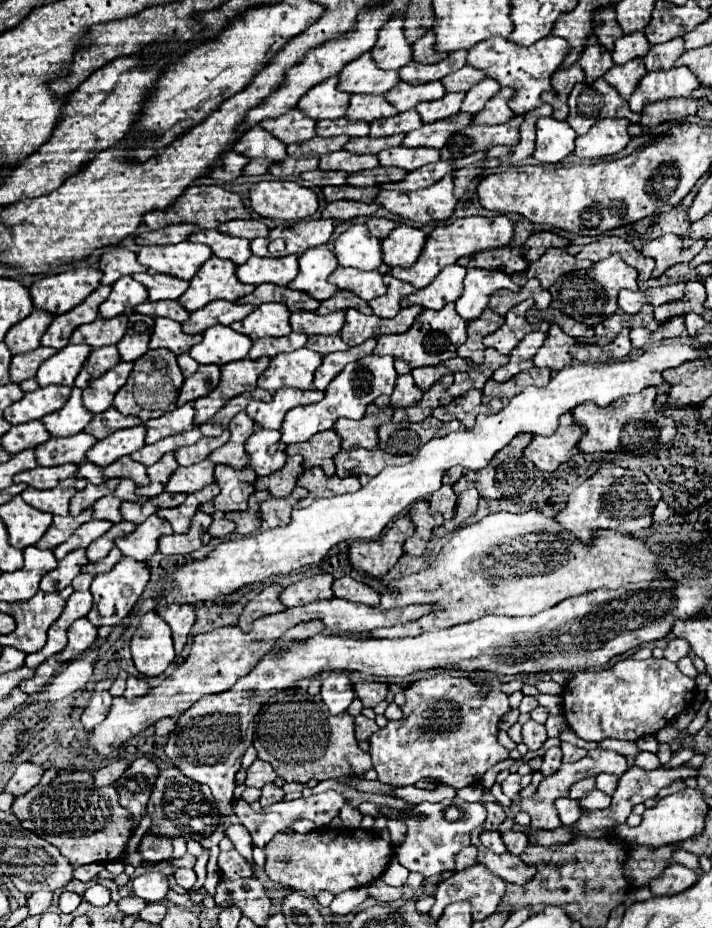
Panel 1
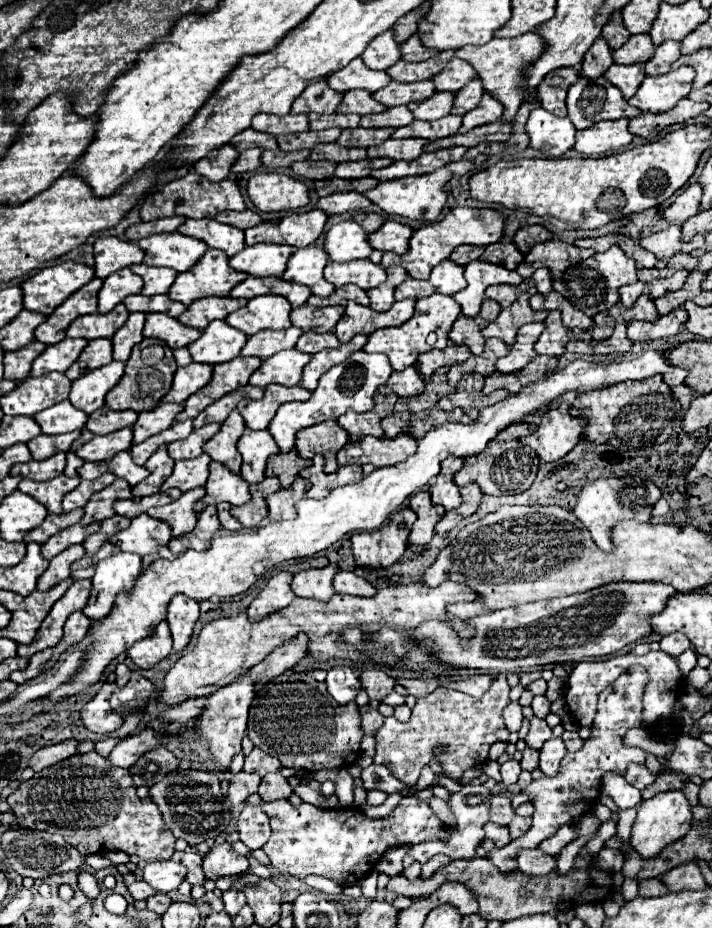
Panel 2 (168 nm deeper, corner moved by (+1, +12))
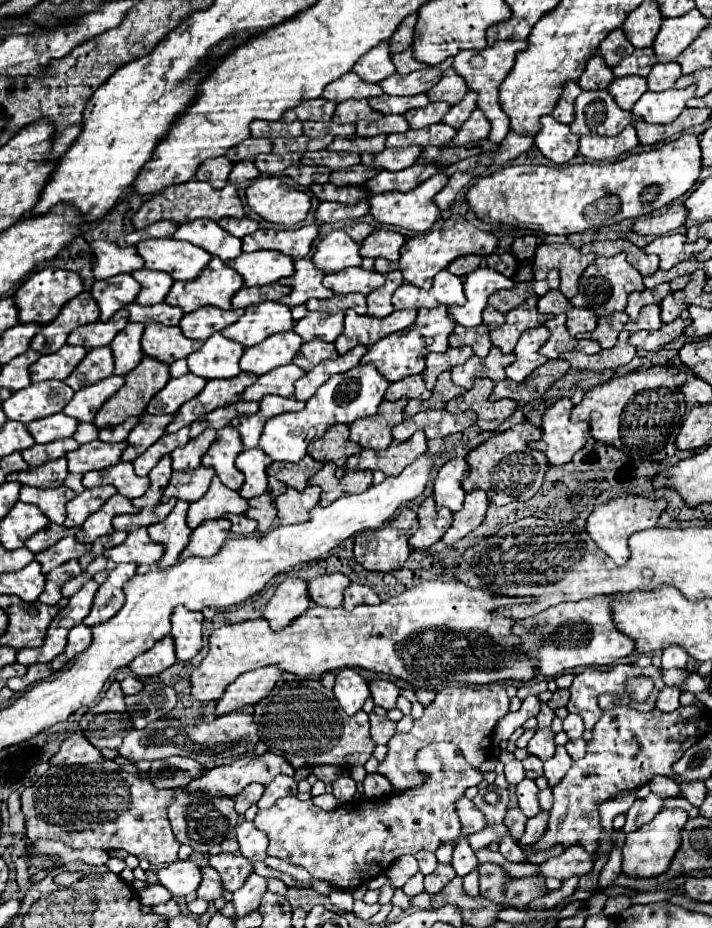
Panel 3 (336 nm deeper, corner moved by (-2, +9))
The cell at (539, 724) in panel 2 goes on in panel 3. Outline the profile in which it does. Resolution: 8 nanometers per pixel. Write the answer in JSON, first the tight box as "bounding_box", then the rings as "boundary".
{"bounding_box":[527,727,555,761],"boundary":[[[549,727],[537,729],[533,739],[527,745],[527,751],[531,755],[539,757],[541,761],[547,761],[547,759],[551,759],[551,755],[555,755],[555,741],[553,739],[555,739],[555,733]]]}

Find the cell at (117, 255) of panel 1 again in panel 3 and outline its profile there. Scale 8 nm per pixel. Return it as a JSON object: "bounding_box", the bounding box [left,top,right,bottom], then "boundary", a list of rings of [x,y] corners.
{"bounding_box":[93,241,143,279],"boundary":[[[93,241],[93,277],[109,279],[119,273],[133,273],[143,267],[143,259],[135,247],[117,247],[107,241]]]}

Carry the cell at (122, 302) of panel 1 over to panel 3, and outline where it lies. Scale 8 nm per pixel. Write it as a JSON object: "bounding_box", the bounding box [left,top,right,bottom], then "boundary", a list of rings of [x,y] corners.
{"bounding_box":[91,275,139,321],"boundary":[[[115,275],[103,281],[95,281],[91,295],[95,297],[97,305],[99,305],[99,321],[111,319],[111,315],[119,309],[123,309],[125,305],[133,303],[137,293],[139,293],[139,283],[129,275]]]}

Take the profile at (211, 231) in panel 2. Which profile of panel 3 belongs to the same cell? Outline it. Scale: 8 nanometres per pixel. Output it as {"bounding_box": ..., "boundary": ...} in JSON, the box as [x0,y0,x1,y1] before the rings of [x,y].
{"bounding_box":[173,219,241,261],"boundary":[[[207,219],[189,221],[185,225],[179,225],[173,237],[181,241],[189,241],[223,261],[241,255],[241,239],[223,231],[215,221],[207,221]]]}

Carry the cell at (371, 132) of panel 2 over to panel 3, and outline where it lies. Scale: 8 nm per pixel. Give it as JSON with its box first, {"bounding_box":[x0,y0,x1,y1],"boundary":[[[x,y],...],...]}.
{"bounding_box":[327,135,387,153],"boundary":[[[377,135],[377,137],[337,137],[333,143],[327,147],[329,151],[347,151],[347,153],[379,153],[385,149],[385,137],[387,135]]]}

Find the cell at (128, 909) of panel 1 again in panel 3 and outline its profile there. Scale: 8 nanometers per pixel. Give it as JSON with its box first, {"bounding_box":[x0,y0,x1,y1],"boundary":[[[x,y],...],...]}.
{"bounding_box":[139,885,171,907],"boundary":[[[149,885],[145,891],[139,893],[139,899],[141,899],[143,905],[153,907],[153,905],[159,905],[159,903],[169,901],[171,899],[171,891],[163,889],[161,885]]]}

